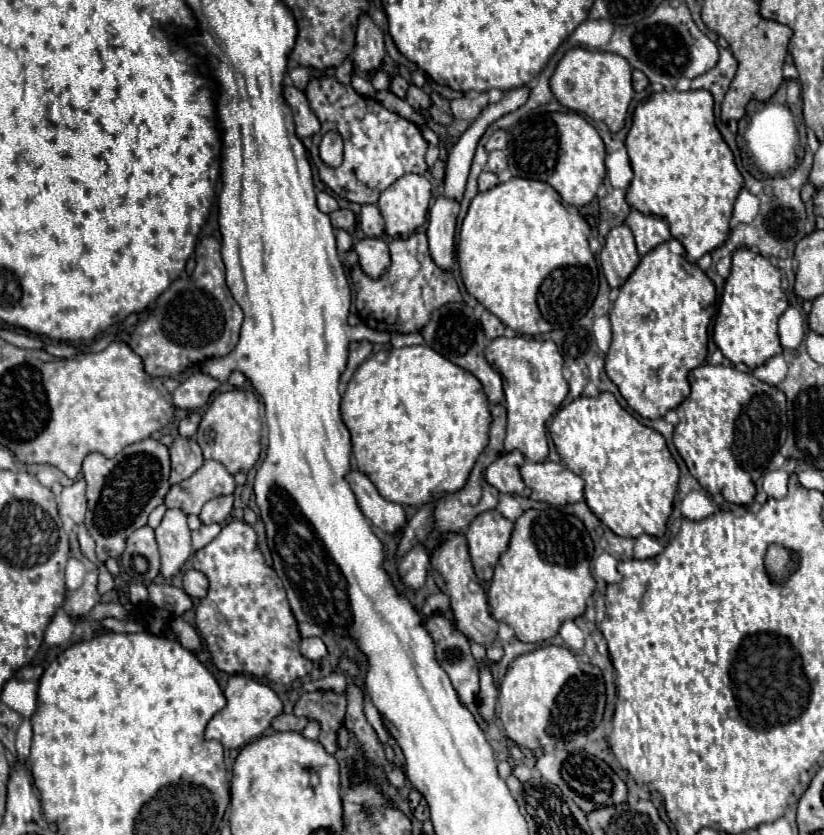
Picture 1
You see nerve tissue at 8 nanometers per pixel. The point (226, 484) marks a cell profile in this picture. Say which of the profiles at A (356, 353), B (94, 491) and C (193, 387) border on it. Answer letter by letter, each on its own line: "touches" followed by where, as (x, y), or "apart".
A: apart
B: touches (166, 494)
C: apart

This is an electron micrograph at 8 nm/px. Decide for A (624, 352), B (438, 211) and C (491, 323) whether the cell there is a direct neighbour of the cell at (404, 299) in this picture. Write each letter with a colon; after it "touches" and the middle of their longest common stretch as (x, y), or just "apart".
A: apart
B: touches (432, 258)
C: apart

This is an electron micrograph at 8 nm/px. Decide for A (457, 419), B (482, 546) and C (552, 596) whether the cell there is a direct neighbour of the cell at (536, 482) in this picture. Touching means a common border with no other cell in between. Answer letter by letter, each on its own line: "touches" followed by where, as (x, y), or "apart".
A: apart
B: apart
C: touches (552, 505)

